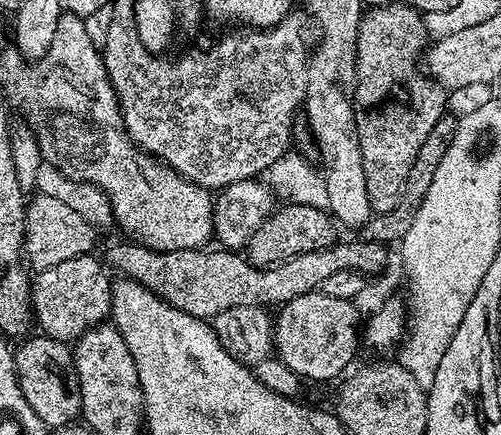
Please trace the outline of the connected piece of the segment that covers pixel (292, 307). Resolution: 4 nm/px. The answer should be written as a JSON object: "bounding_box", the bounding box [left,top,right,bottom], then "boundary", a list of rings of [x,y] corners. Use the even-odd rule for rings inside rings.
{"bounding_box":[273,289,363,380],"boundary":[[[319,289],[311,293],[303,293],[303,297],[295,297],[290,303],[284,304],[276,312],[273,325],[276,358],[281,360],[283,365],[287,365],[287,369],[293,370],[295,374],[306,380],[333,379],[341,374],[344,376],[350,370],[349,362],[357,355],[357,342],[359,345],[363,339],[363,315],[361,317],[357,312],[357,305],[354,300],[331,297],[323,294]]]}

